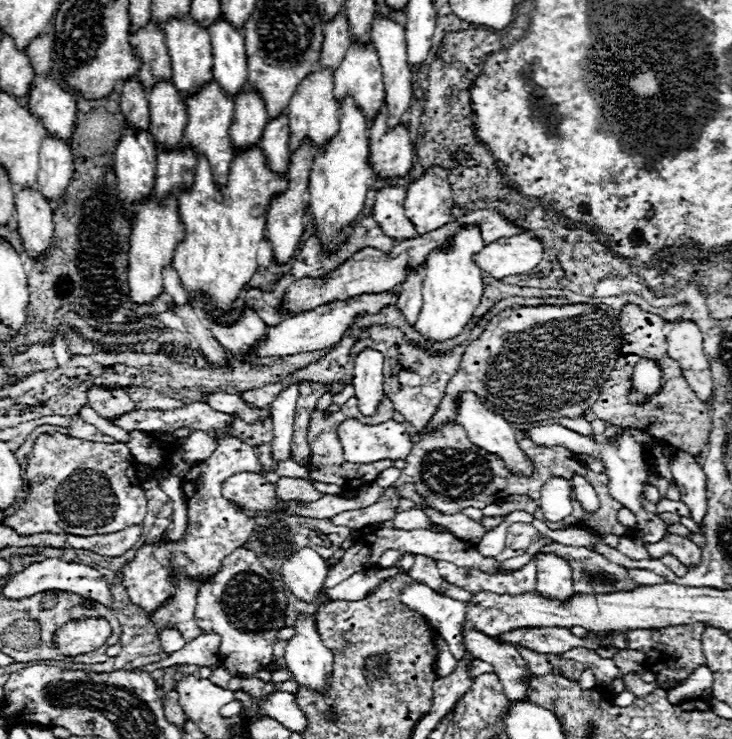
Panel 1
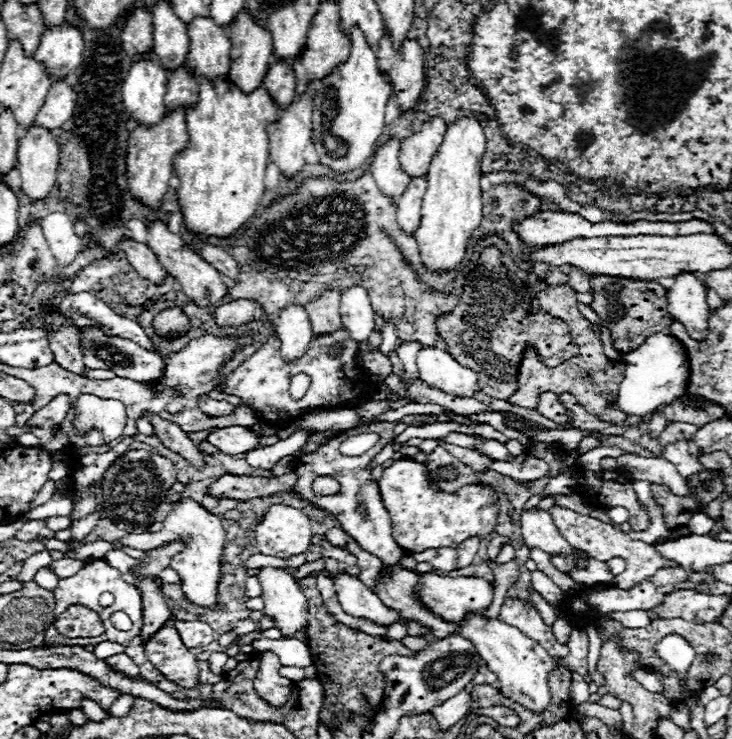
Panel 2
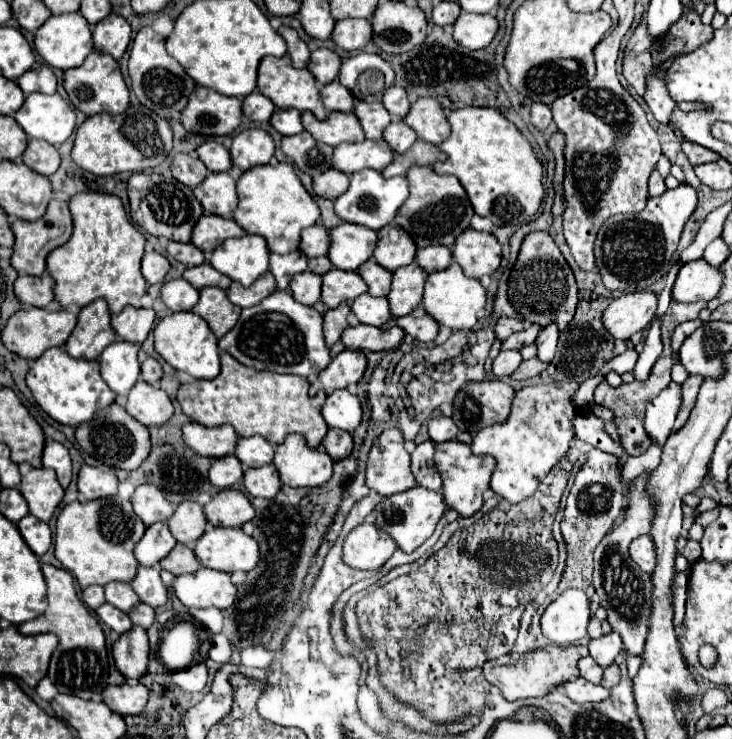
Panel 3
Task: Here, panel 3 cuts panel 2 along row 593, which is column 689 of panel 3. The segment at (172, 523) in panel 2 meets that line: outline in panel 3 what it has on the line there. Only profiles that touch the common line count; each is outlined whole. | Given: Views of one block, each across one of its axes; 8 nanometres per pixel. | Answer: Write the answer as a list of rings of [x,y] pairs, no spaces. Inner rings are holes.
[[[680,184],[674,190],[666,190],[660,198],[650,198],[640,214],[616,214],[600,228],[594,254],[596,266],[602,274],[604,286],[624,292],[646,290],[656,280],[664,278],[672,268],[672,254],[678,246],[682,228],[696,208],[696,190],[690,184]]]

